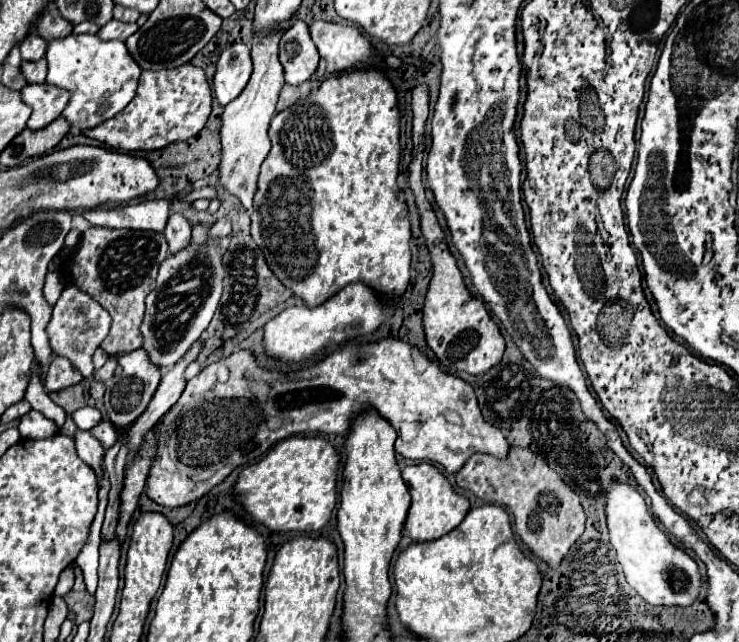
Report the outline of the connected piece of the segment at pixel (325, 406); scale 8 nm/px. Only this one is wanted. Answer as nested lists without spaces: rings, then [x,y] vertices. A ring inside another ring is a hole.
[[[385,338],[359,350],[335,350],[315,366],[289,374],[263,370],[257,366],[251,350],[237,350],[231,356],[209,364],[191,378],[177,404],[173,404],[163,420],[155,424],[153,434],[157,438],[157,452],[147,478],[147,496],[169,508],[189,504],[217,486],[233,468],[253,462],[283,438],[311,432],[347,434],[347,422],[353,418],[351,414],[355,414],[363,404],[375,406],[379,414],[397,428],[395,450],[403,458],[439,462],[447,472],[455,474],[473,454],[489,454],[501,460],[507,460],[509,456],[511,446],[507,444],[507,438],[499,428],[483,420],[473,388],[465,380],[441,372],[435,362],[431,362],[425,372],[417,374],[413,366],[413,348],[401,340]]]

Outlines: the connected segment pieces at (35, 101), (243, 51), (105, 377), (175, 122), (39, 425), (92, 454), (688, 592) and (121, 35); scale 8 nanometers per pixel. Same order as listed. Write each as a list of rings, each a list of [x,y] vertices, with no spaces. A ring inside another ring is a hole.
[[[27,84],[21,90],[21,100],[33,108],[33,114],[27,120],[27,128],[41,130],[61,116],[69,102],[69,92],[51,84]]]
[[[233,44],[219,56],[213,88],[221,106],[227,106],[243,92],[249,82],[251,70],[253,66],[247,44]]]
[[[109,356],[109,360],[107,360],[99,370],[95,370],[95,376],[93,376],[93,378],[103,383],[107,382],[114,377],[116,368],[117,356]]]
[[[183,64],[171,70],[145,70],[139,78],[139,88],[131,104],[113,116],[111,120],[91,128],[85,134],[107,142],[111,148],[133,152],[133,150],[155,150],[165,148],[171,142],[189,140],[199,134],[211,114],[211,88],[205,72],[193,64]]]
[[[29,410],[27,416],[21,418],[21,424],[19,424],[19,432],[23,438],[35,438],[35,440],[43,440],[43,438],[49,438],[53,434],[57,434],[61,428],[53,422],[53,420],[47,420],[41,412],[37,410]]]
[[[77,430],[75,446],[77,446],[79,458],[95,472],[97,480],[103,480],[105,478],[105,472],[103,472],[103,446],[99,444],[99,440],[93,438],[89,432]]]
[[[615,484],[607,492],[607,526],[611,544],[617,550],[617,560],[623,566],[631,588],[651,606],[681,606],[689,608],[703,588],[699,564],[683,550],[673,546],[655,524],[643,496],[629,484]]]
[[[111,20],[99,30],[97,36],[101,40],[127,40],[135,30],[137,30],[137,24],[123,24],[119,20]]]

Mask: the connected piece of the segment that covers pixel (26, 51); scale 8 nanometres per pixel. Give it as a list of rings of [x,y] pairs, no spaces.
[[[31,34],[21,42],[21,58],[23,60],[39,60],[45,56],[47,42],[39,34]]]

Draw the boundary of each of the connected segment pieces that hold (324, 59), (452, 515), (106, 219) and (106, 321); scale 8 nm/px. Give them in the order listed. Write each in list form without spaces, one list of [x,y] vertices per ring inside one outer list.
[[[313,22],[309,26],[311,38],[319,50],[319,66],[315,78],[321,82],[327,76],[353,70],[357,66],[369,66],[373,48],[369,40],[353,26]]]
[[[427,462],[407,466],[403,470],[403,480],[405,480],[409,494],[411,494],[411,506],[407,512],[405,530],[409,532],[409,536],[415,542],[441,538],[447,532],[451,532],[455,526],[461,524],[461,520],[465,518],[465,514],[469,510],[469,502],[463,496],[455,494],[453,486],[449,484],[449,480],[441,474],[441,470],[437,466],[427,464]]]
[[[153,200],[117,206],[111,210],[91,210],[83,214],[93,226],[109,226],[109,228],[131,228],[131,230],[151,230],[163,232],[169,220],[169,202]]]
[[[67,284],[65,290],[61,292],[57,304],[53,306],[53,316],[47,326],[47,336],[49,336],[51,350],[57,356],[71,360],[71,364],[75,364],[75,368],[85,378],[89,378],[95,370],[91,356],[99,348],[99,344],[105,340],[105,336],[109,334],[109,328],[111,328],[109,312],[101,304],[97,304],[93,298],[89,298],[85,292],[81,292],[77,286]]]

